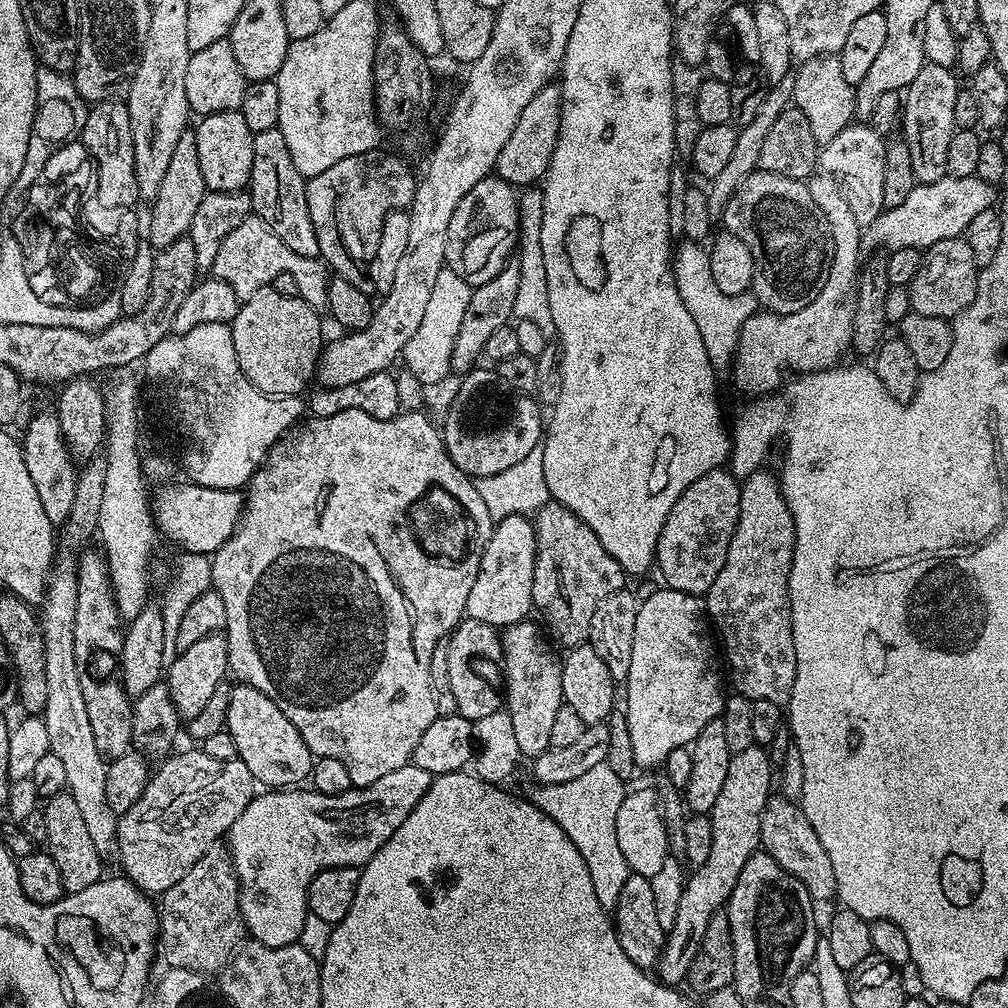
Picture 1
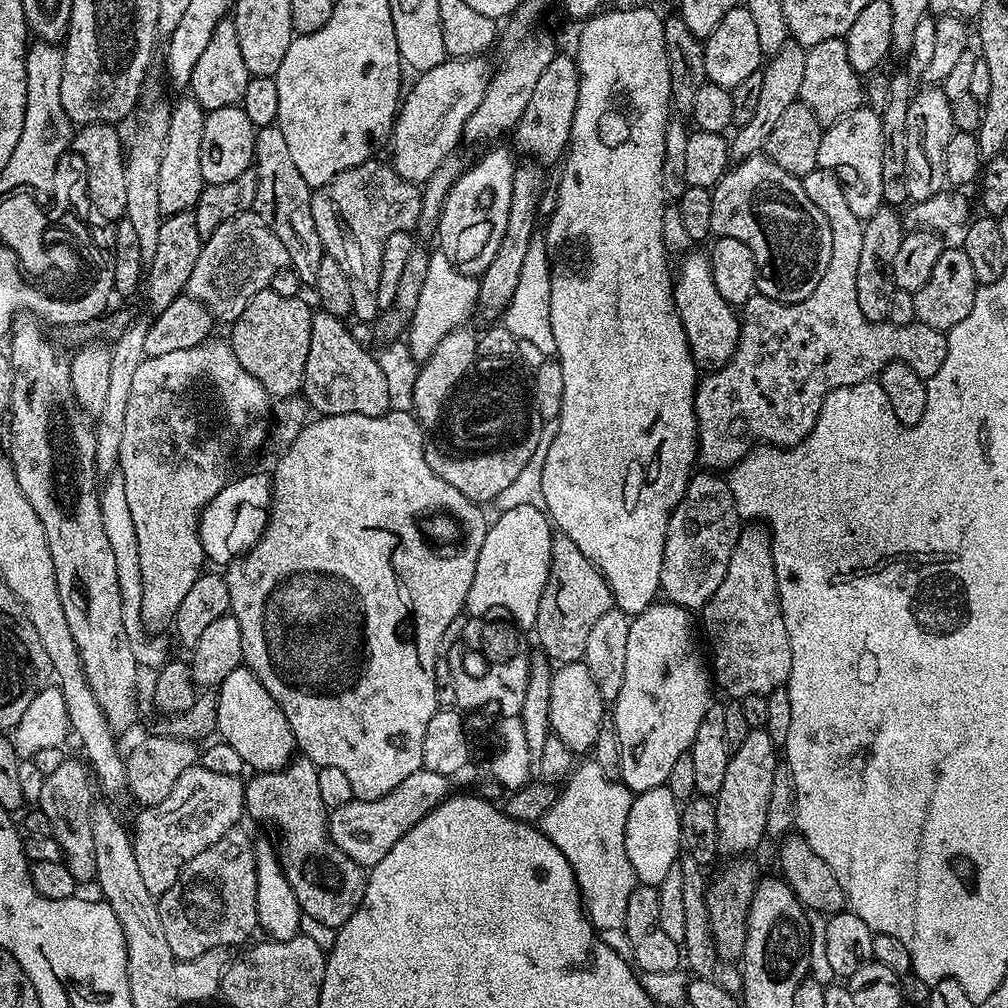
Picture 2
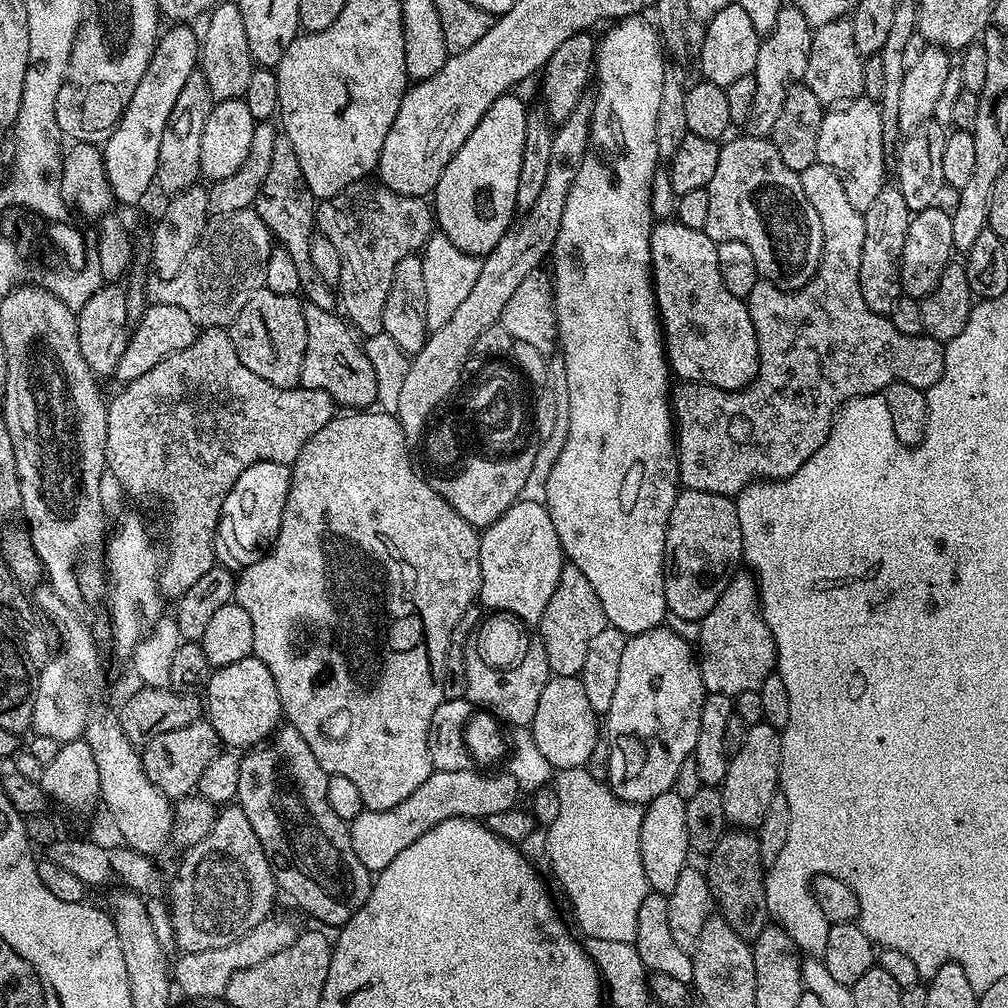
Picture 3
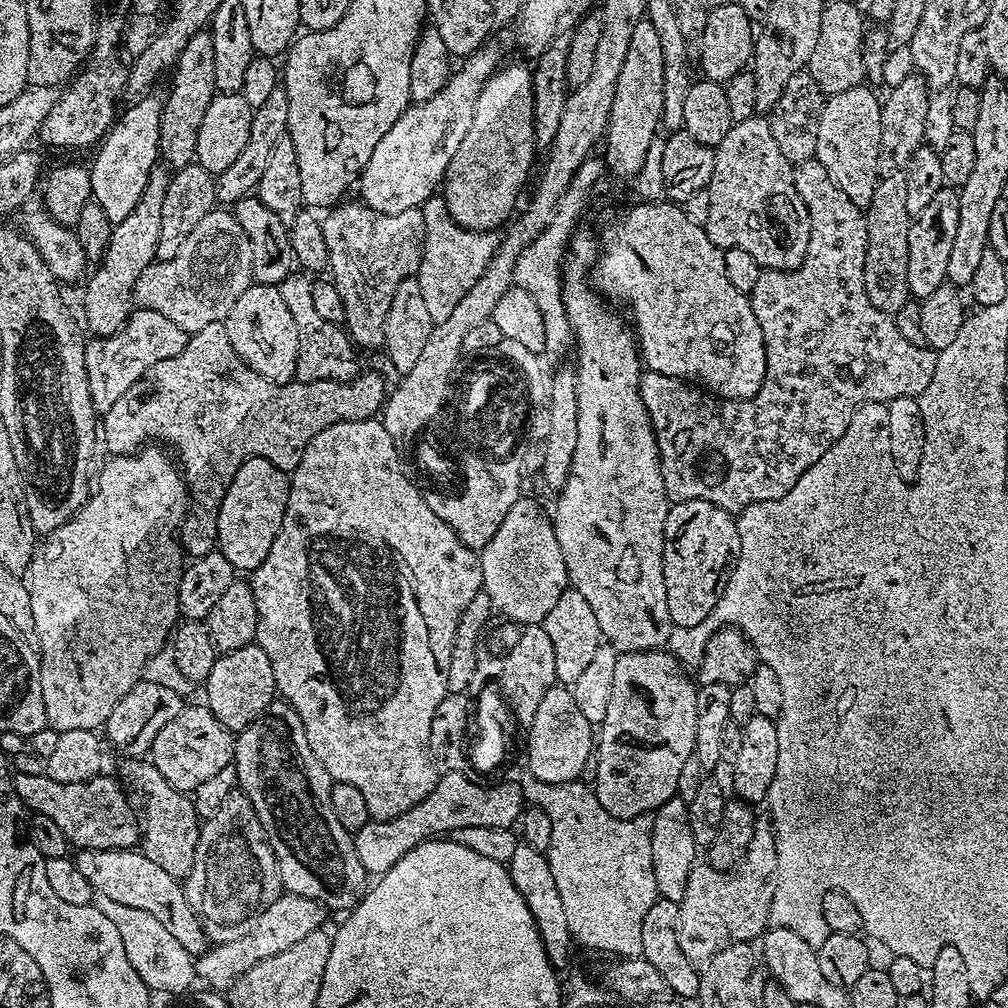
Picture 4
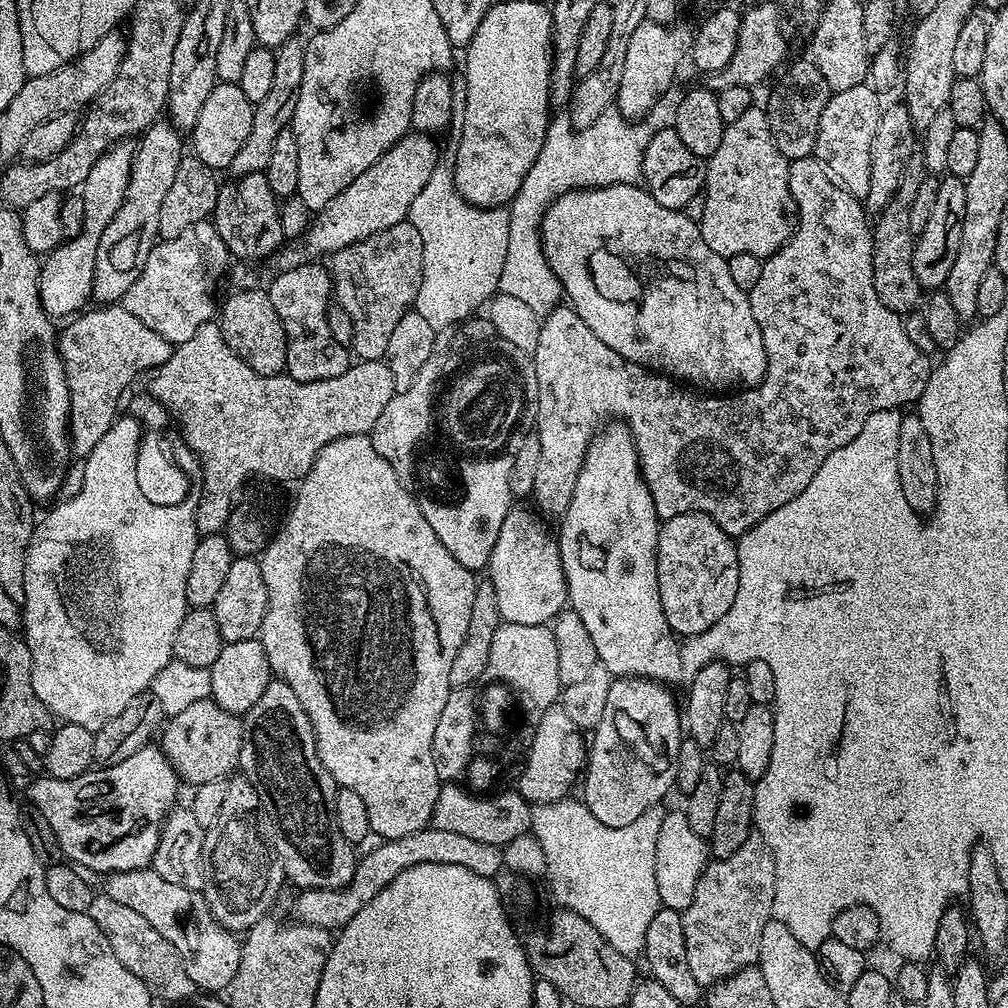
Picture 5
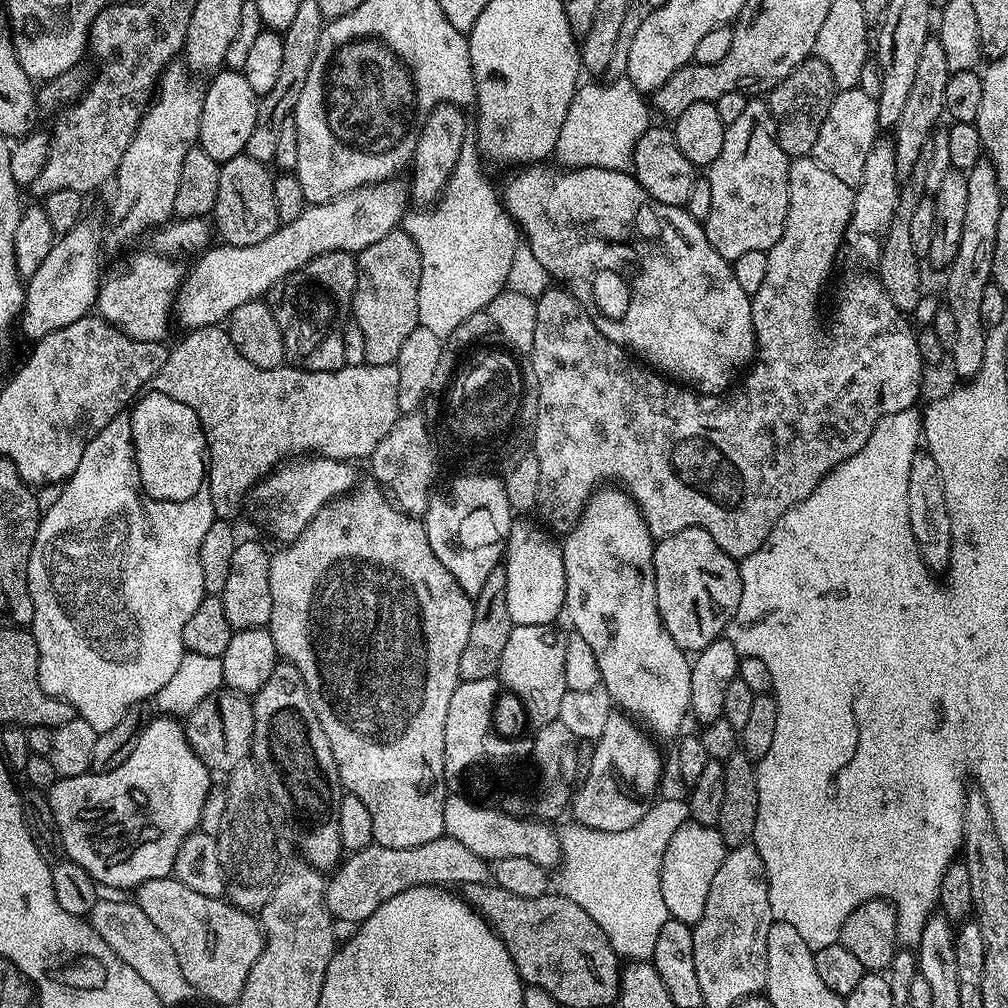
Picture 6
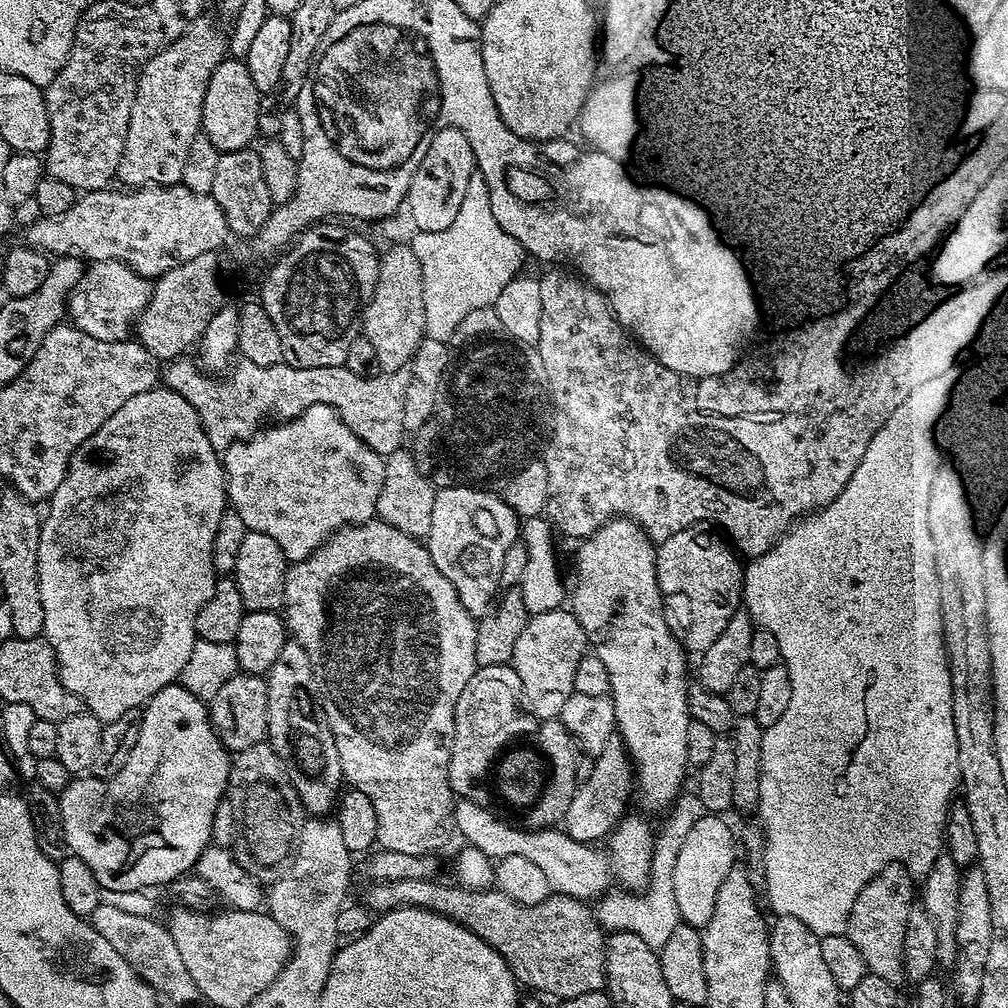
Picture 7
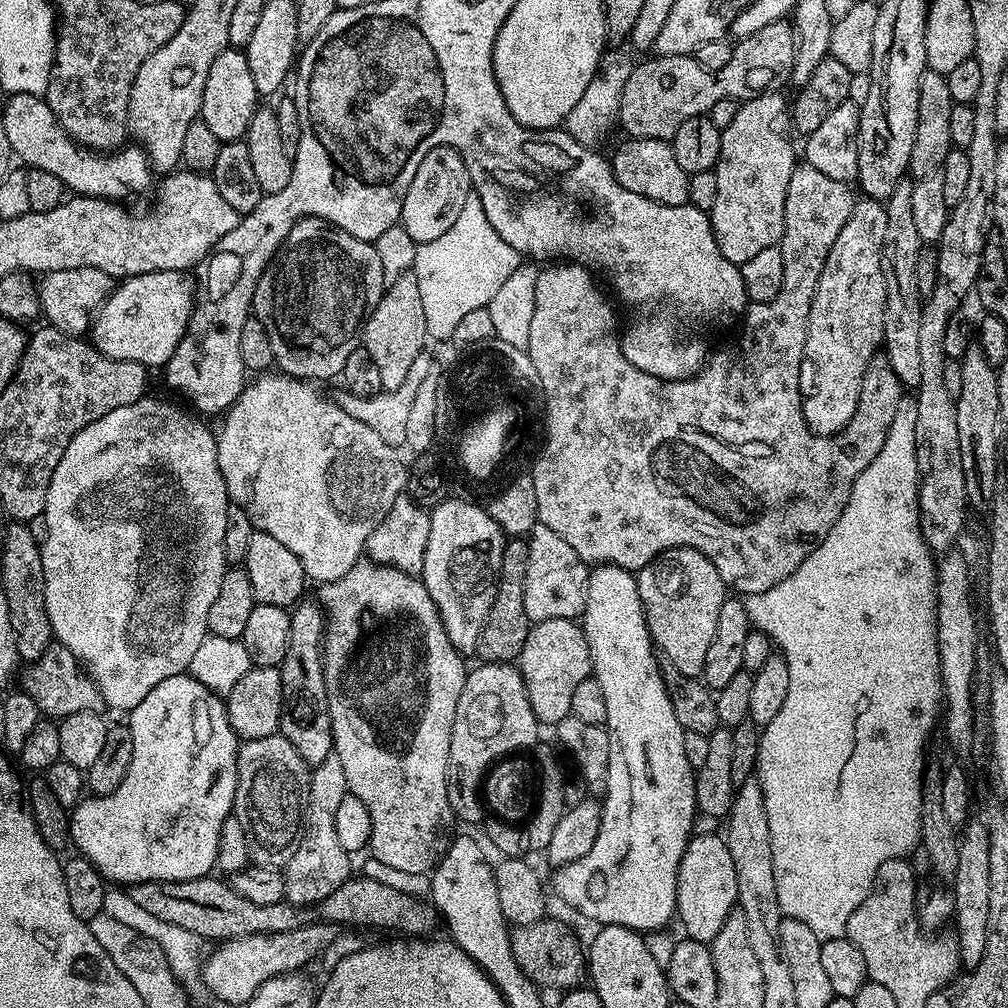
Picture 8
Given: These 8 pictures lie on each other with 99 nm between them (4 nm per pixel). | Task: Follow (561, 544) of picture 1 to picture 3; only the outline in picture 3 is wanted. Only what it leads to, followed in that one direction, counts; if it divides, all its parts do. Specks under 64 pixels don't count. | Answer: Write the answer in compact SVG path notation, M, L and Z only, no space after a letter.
M571 562L565 563L558 578L558 586L554 586L554 594L550 594L550 602L546 602L546 610L538 625L538 635L543 640L548 655L549 673L552 676L579 676L582 662L586 662L586 650L590 650L590 641L597 634L602 634L602 630L607 627L609 622L602 610L598 594L594 594L594 586L590 586L590 582L582 574L582 570L578 570L578 566L574 566Z

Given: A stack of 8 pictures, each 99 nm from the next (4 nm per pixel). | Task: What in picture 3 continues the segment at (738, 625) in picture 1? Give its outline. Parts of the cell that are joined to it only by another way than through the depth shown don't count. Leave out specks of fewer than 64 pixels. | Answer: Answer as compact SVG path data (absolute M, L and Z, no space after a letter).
M743 571L733 575L714 610L710 610L710 614L706 614L698 624L698 663L705 693L726 694L734 698L738 694L755 692L776 667L774 638L760 614L756 578Z

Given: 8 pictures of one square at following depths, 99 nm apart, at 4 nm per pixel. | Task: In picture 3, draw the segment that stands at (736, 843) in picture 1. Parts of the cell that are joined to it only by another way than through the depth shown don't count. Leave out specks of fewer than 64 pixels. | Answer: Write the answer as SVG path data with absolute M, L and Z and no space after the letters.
M754 724L746 738L742 738L742 746L731 753L726 778L719 785L724 819L729 825L752 830L764 821L766 810L780 787L780 737L778 729L770 724Z

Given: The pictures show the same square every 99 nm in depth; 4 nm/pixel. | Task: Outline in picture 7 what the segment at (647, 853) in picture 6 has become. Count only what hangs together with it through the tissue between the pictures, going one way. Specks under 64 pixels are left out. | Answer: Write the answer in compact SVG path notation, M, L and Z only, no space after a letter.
M681 794L667 809L666 815L668 817L665 818L664 825L658 828L652 841L652 869L648 875L649 885L641 895L645 896L639 900L636 897L639 895L629 894L624 890L612 890L594 908L594 915L600 921L601 928L612 934L628 932L641 939L642 942L646 942L646 946L657 950L666 946L666 941L674 931L674 926L682 923L678 914L678 904L672 897L672 862L682 846L682 838L686 838L690 826L694 826L694 822L700 820L702 815L700 800L694 794L688 794L688 796Z

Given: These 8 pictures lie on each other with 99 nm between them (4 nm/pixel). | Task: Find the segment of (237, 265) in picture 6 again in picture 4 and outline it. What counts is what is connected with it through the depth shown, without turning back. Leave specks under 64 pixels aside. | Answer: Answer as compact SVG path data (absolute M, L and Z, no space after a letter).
M485 46L467 57L463 61L464 68L457 67L446 86L442 86L442 90L438 90L434 98L409 103L398 122L394 122L394 126L390 126L390 130L382 134L378 146L374 146L374 154L370 154L370 162L366 162L364 173L358 181L359 199L369 208L382 214L402 214L402 210L420 208L430 197L437 195L450 166L450 158L458 154L458 146L462 146L462 138L466 138L466 133L470 131L470 122L474 122L474 106L478 102L478 94L482 94L482 86L486 86L489 78L501 67L500 52L492 47Z

